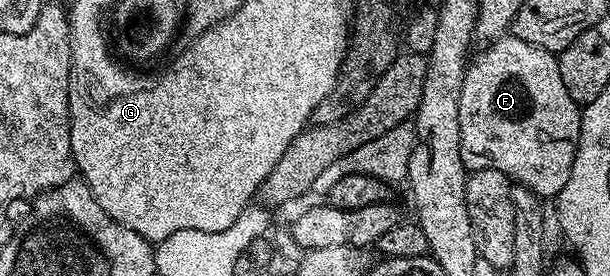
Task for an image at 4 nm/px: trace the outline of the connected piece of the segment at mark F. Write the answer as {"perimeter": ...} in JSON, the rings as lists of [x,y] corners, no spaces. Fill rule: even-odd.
{"perimeter":[[[507,32],[501,38],[495,38],[493,42],[482,48],[478,55],[476,54],[473,55],[472,61],[466,67],[464,84],[460,92],[460,156],[462,163],[470,172],[476,170],[504,172],[507,178],[526,186],[532,193],[538,195],[539,199],[557,199],[559,192],[564,188],[564,184],[568,184],[570,179],[572,164],[576,160],[576,152],[578,151],[580,124],[582,123],[582,110],[579,103],[574,102],[572,96],[568,96],[568,88],[564,88],[564,80],[560,76],[558,54],[553,50],[540,48],[536,44],[528,44],[528,40],[520,40],[513,32]]]}

